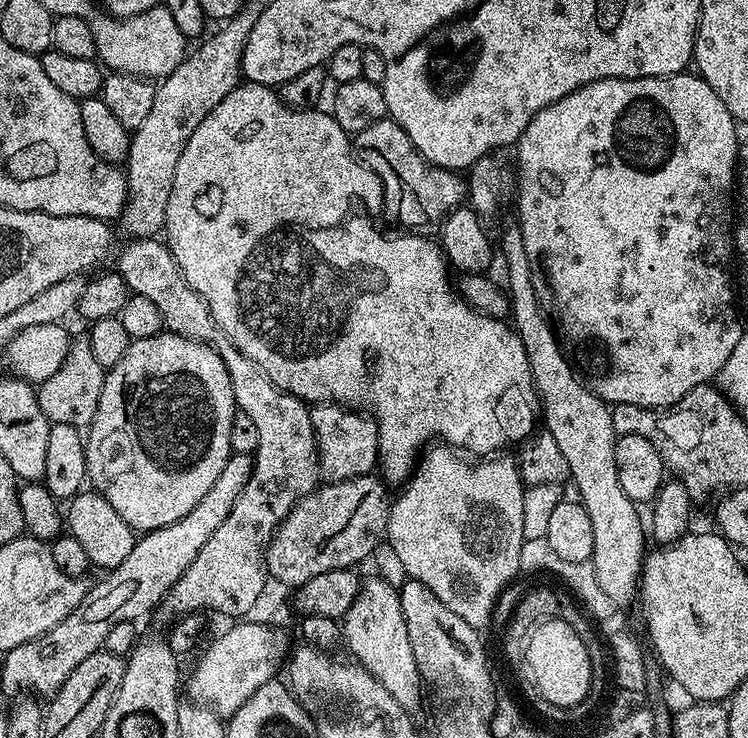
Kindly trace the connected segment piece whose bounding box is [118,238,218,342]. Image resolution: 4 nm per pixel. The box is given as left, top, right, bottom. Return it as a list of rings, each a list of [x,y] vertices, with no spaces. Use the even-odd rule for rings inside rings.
[[[156,238],[129,239],[127,243],[128,245],[120,252],[118,271],[128,284],[129,293],[150,298],[150,302],[158,306],[164,319],[164,328],[167,331],[175,332],[176,335],[185,336],[191,340],[215,341],[218,329],[208,309],[208,303],[186,282],[186,278],[174,262],[167,243]]]

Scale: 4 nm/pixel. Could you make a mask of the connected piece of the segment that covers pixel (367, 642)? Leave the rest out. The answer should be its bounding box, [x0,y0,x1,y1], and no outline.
[342,578,424,714]

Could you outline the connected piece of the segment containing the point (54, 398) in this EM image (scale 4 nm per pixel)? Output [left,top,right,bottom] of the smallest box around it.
[36,339,106,429]

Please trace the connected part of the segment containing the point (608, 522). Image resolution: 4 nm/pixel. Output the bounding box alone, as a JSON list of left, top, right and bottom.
[498,222,646,604]

